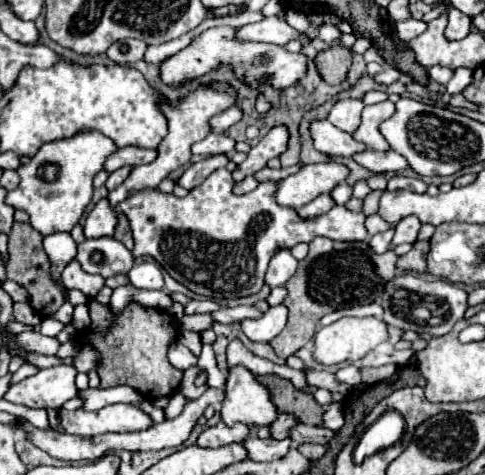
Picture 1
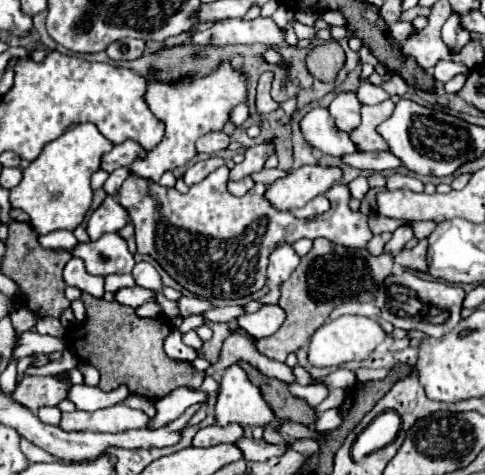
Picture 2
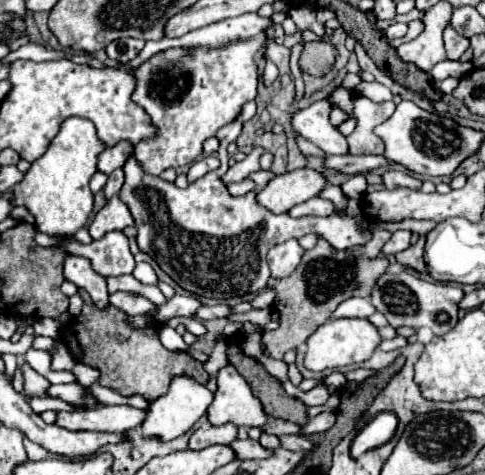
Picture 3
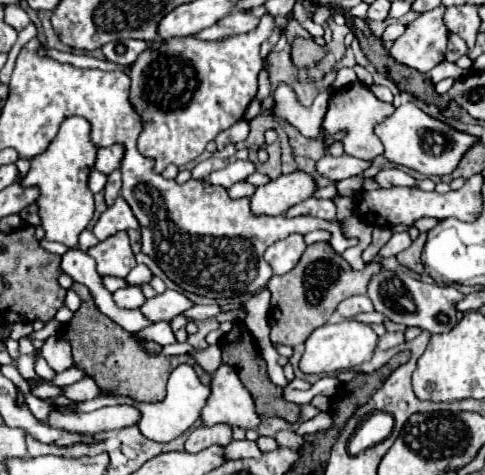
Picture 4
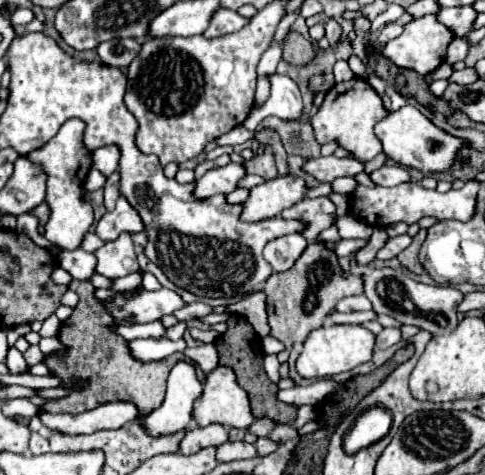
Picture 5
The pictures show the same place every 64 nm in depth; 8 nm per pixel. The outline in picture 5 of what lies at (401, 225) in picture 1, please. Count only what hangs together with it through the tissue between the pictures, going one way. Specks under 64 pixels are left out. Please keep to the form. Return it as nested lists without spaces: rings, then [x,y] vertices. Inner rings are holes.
[[[402,234],[402,236],[394,236],[394,238],[390,238],[388,242],[386,242],[386,246],[378,252],[378,258],[380,260],[388,260],[388,258],[394,258],[394,256],[398,256],[404,248],[408,248],[410,246],[410,242],[412,242],[412,238],[408,236],[408,234]]]

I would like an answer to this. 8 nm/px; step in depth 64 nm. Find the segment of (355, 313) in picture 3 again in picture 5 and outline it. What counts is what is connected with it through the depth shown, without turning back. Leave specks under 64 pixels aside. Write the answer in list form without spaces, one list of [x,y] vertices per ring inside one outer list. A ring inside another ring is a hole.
[[[348,296],[342,298],[336,306],[338,312],[358,312],[358,310],[372,310],[372,304],[366,296]]]

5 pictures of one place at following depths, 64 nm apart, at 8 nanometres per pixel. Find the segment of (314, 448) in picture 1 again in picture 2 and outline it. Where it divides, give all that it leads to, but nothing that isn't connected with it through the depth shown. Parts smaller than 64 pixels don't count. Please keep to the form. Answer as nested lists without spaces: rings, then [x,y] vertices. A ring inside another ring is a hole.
[[[296,440],[296,442],[290,444],[290,448],[296,450],[296,452],[300,452],[300,454],[304,454],[306,458],[310,458],[310,456],[314,456],[314,454],[320,452],[320,446],[318,446],[316,440]]]

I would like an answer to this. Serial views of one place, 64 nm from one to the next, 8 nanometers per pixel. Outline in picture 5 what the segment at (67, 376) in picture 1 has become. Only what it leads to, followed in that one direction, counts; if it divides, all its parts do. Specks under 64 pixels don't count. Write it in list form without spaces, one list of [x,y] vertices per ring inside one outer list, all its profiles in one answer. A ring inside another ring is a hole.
[[[31,345],[30,348],[23,353],[23,357],[29,369],[32,366],[40,363],[43,360],[44,355],[42,354],[38,345]]]

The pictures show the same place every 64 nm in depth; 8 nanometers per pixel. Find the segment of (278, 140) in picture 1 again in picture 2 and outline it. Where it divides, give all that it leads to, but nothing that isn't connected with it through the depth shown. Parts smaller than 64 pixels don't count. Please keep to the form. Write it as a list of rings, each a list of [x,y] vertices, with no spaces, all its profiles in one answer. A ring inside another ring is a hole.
[[[268,140],[268,142],[262,142],[258,146],[252,146],[246,150],[246,158],[244,162],[236,164],[232,170],[230,170],[230,180],[242,180],[244,176],[250,176],[254,172],[260,172],[264,168],[264,162],[268,160],[268,156],[272,156],[276,152],[276,144],[274,140]]]

